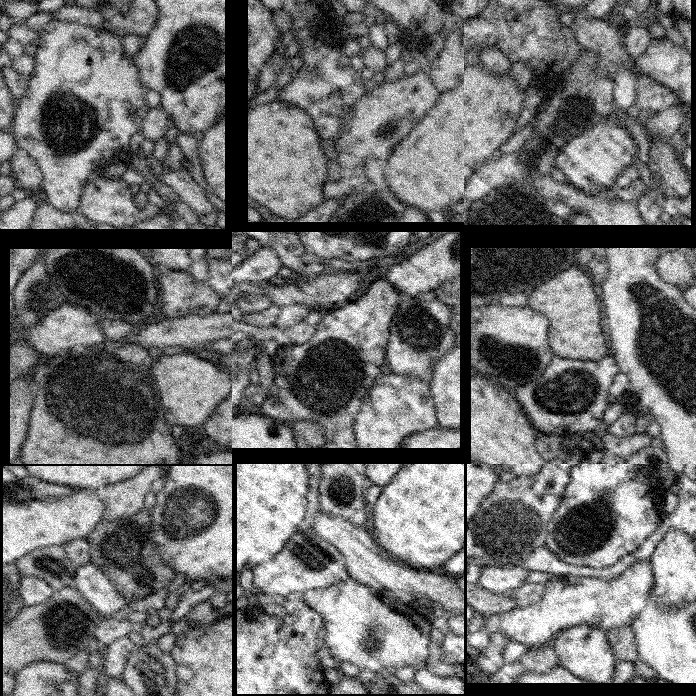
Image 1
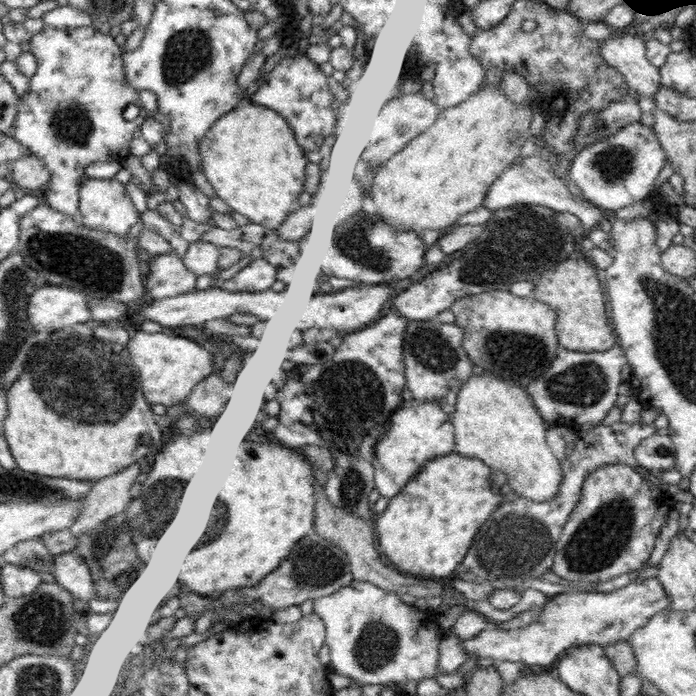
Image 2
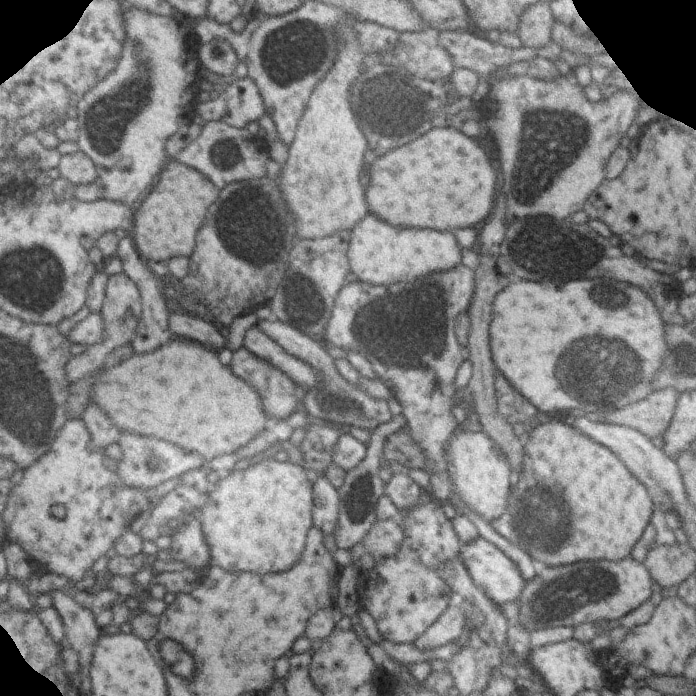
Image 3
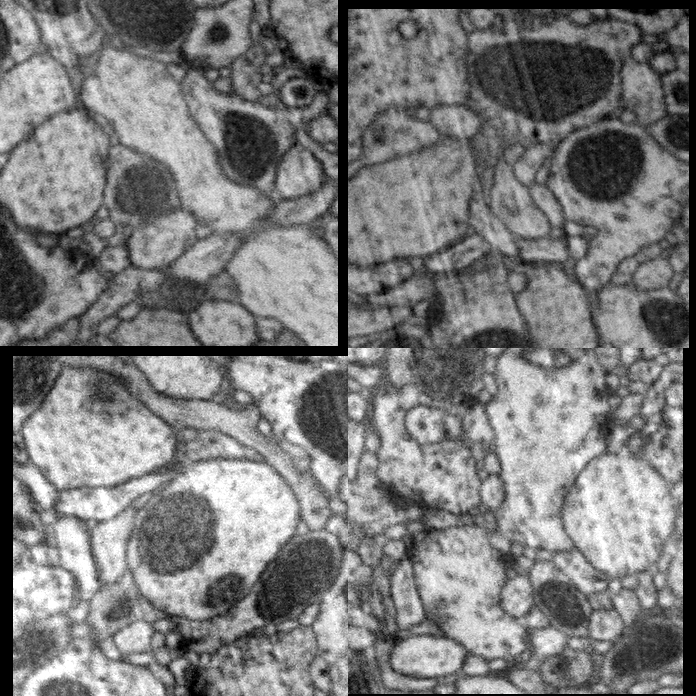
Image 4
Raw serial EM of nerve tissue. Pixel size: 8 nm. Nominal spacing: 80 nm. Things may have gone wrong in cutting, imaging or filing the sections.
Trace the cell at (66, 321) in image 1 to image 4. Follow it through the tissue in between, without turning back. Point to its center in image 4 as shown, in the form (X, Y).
(424, 657)

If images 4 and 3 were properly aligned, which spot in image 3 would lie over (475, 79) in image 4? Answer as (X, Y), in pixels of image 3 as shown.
(51, 429)

